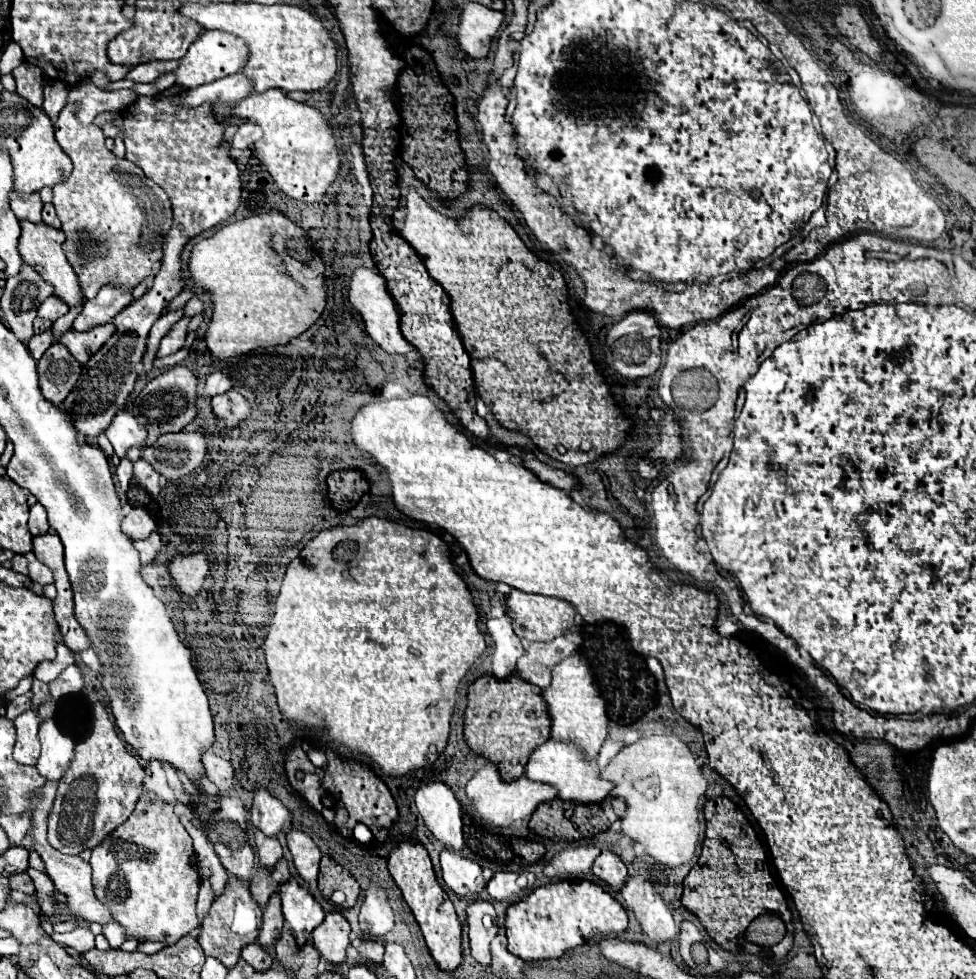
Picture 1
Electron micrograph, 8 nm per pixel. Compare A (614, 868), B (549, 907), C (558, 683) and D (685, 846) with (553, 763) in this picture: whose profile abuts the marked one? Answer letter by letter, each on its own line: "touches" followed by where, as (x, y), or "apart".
A: apart
B: apart
C: touches (575, 745)
D: touches (606, 779)

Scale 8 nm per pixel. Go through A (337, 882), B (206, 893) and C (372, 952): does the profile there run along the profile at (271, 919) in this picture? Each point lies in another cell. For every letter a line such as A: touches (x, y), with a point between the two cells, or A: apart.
A: apart
B: apart
C: apart

